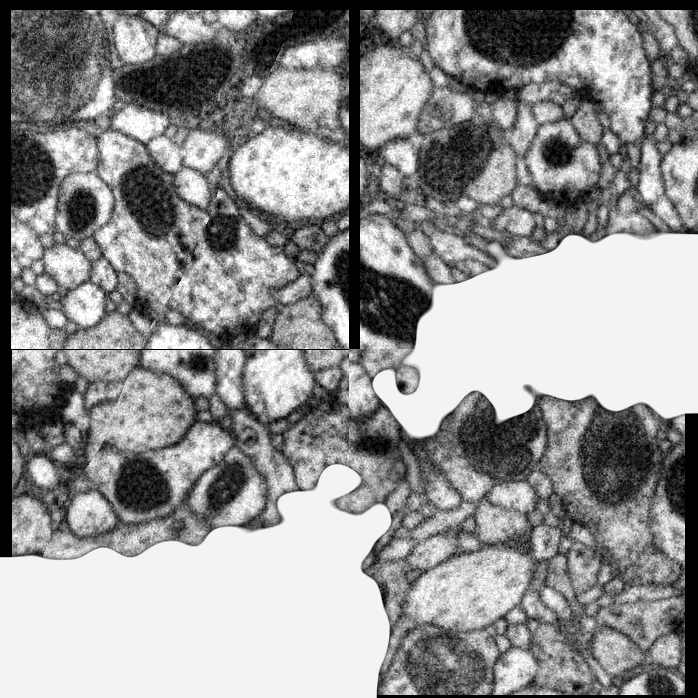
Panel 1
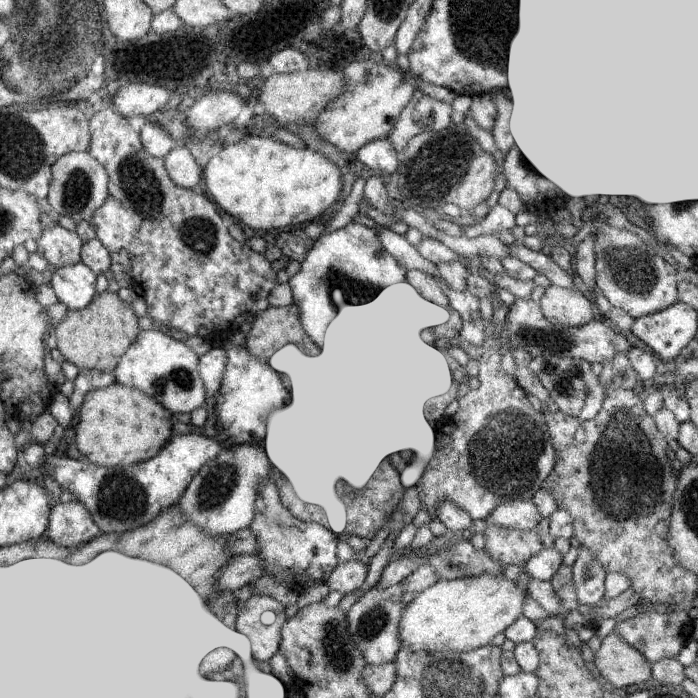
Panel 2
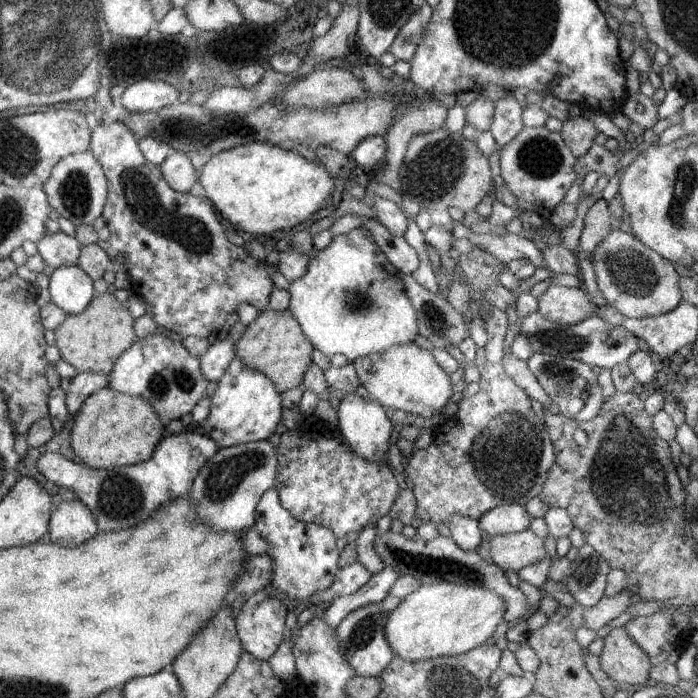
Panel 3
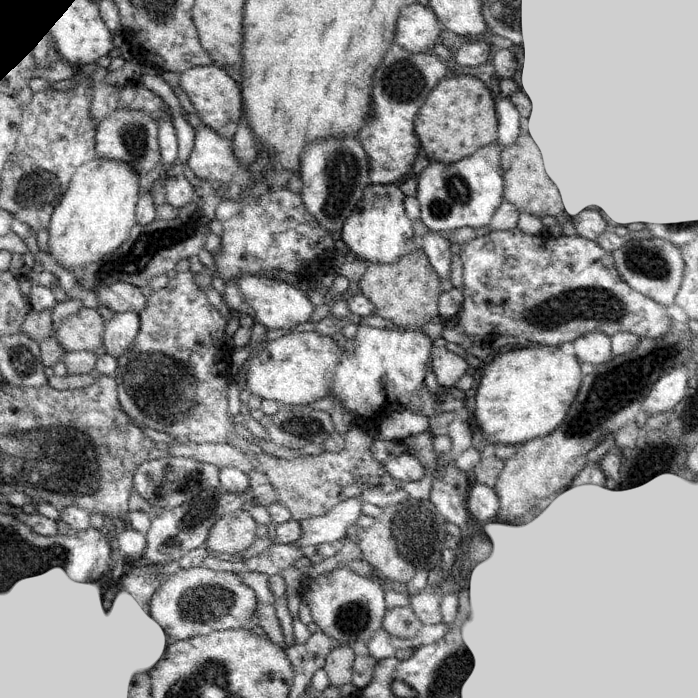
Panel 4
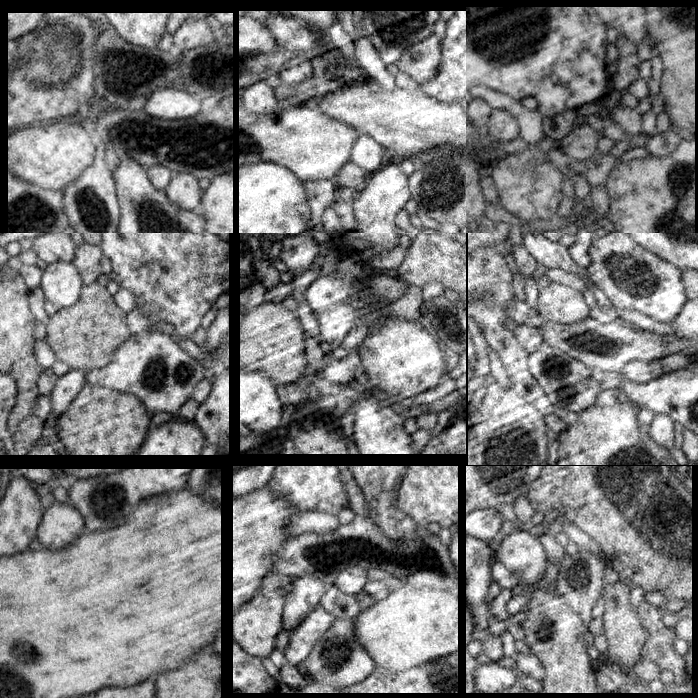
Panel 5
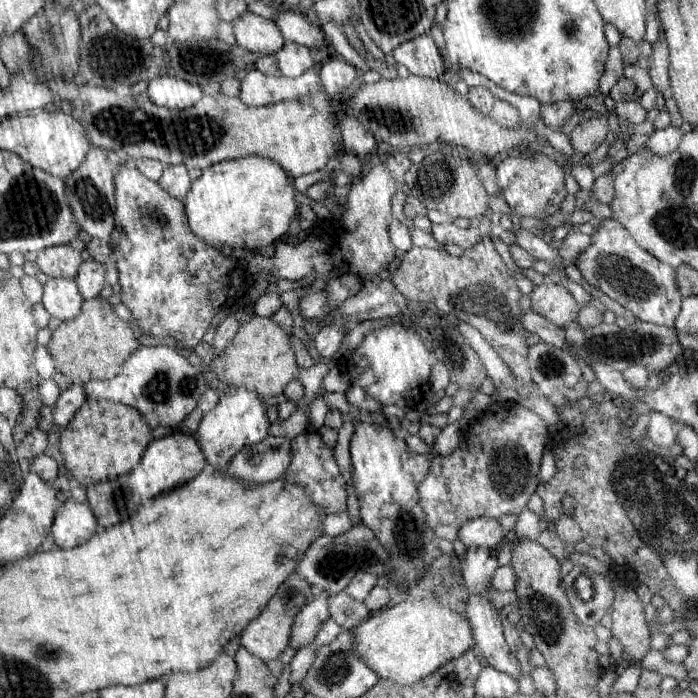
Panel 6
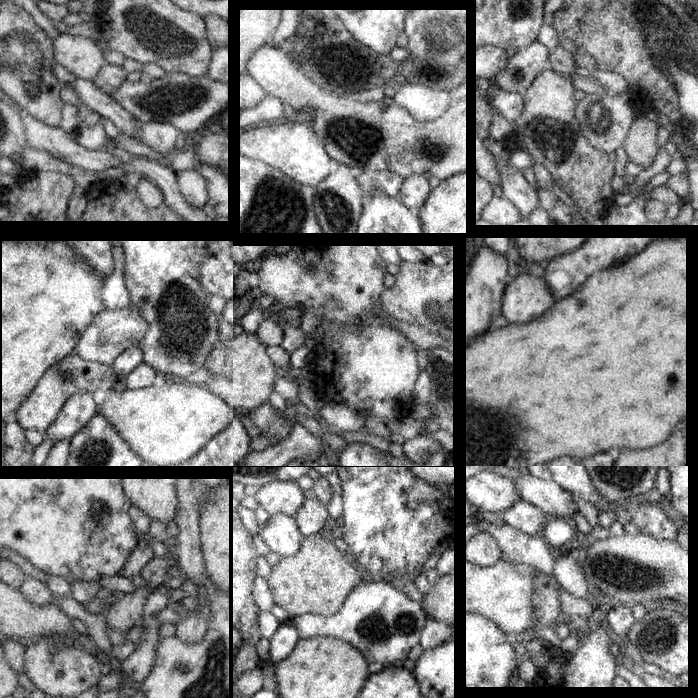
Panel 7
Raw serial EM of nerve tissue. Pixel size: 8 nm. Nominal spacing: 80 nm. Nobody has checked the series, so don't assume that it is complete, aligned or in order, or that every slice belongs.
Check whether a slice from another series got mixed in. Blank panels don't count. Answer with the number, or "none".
none

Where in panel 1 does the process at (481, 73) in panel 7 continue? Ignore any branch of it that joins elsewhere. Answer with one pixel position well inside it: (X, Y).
(520, 497)

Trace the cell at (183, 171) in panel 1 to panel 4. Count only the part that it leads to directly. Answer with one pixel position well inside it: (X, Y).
(594, 348)

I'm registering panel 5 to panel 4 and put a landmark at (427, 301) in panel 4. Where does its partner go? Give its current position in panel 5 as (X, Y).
(267, 315)

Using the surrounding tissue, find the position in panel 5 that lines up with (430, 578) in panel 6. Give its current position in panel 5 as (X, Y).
(422, 572)

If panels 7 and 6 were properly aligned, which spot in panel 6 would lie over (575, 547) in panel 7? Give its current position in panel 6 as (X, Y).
(352, 94)

